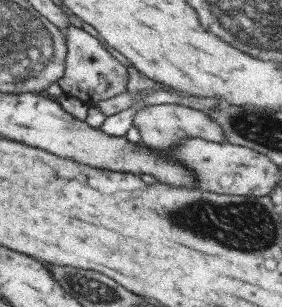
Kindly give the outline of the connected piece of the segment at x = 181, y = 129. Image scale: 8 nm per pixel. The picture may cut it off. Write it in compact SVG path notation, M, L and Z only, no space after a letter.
M162 103L160 105L142 107L142 109L138 109L134 113L131 125L138 131L139 142L144 146L152 147L152 149L174 149L182 139L188 139L188 137L196 137L218 143L225 141L222 128L212 121L212 118L208 118L208 115L200 110L183 105Z

